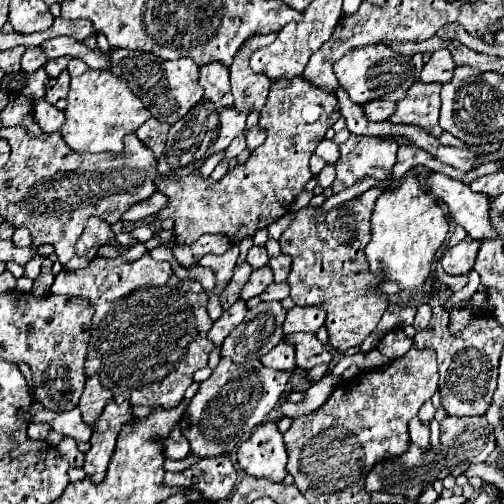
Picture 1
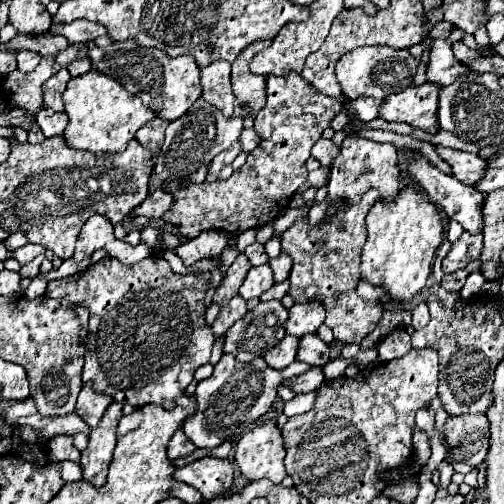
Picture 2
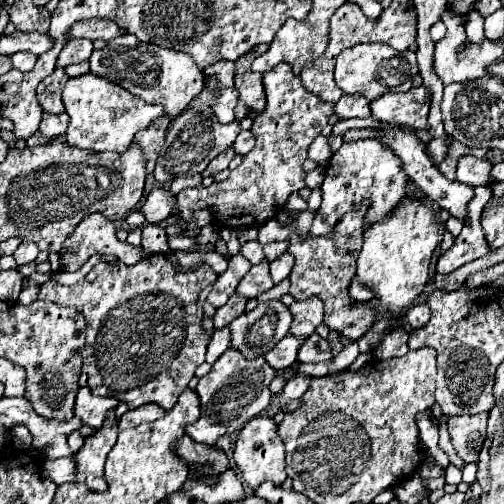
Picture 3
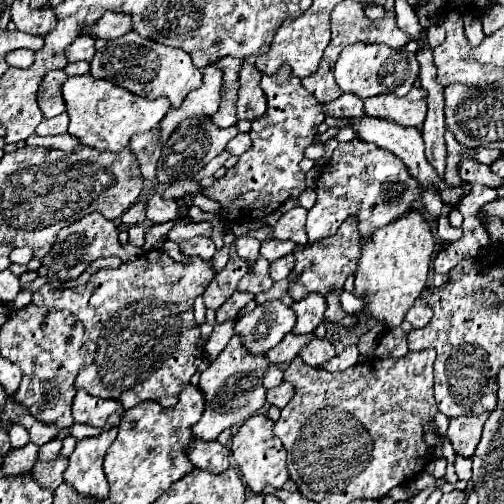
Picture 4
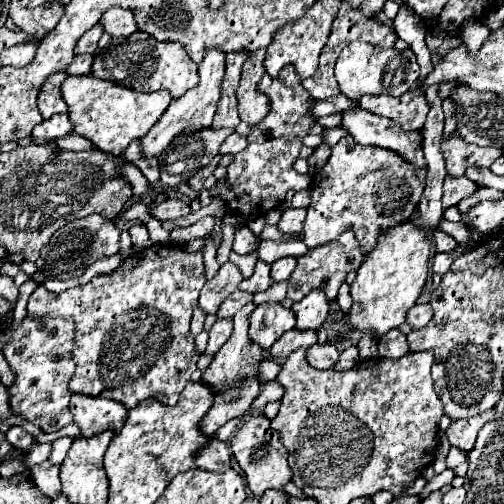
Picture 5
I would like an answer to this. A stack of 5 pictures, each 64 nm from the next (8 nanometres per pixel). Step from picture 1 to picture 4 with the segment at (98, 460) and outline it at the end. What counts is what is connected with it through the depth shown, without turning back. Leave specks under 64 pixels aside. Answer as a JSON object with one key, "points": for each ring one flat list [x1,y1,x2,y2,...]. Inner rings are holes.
{"points":[[116,428,104,430,94,438,84,438,76,442,74,452,68,458,68,468,64,470,64,484,72,486,80,496,94,498,98,502,108,496,108,480,102,470,102,458,108,446,116,438]]}

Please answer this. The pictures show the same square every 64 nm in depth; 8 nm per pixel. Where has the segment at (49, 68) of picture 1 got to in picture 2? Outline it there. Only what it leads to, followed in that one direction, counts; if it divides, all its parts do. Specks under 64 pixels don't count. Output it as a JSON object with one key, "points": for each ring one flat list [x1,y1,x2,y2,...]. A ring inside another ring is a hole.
{"points":[[82,42,82,44,70,44,64,52,60,52,58,54,58,58,56,58,56,70,58,68,66,68,68,66,68,62,72,62,72,60,76,60,76,58,84,58,88,54,88,46]]}

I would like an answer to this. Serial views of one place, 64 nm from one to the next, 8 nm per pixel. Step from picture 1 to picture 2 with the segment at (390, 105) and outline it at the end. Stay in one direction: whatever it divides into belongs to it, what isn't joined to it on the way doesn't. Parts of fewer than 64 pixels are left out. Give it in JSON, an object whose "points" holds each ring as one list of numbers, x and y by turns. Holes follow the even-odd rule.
{"points":[[360,96,356,100,348,100,348,104,342,104,344,110,350,114,350,116,356,116,358,120,374,120,378,118,378,106,380,106,380,100,374,100,374,98,366,98,366,96]]}

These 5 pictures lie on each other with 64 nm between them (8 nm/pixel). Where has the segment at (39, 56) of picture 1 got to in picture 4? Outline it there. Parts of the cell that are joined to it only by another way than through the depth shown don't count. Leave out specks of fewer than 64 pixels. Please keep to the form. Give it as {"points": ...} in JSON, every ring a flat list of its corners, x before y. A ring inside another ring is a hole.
{"points":[[16,50,16,52,8,52,6,56,6,62,8,66,16,66,16,68,28,68,32,62,34,62,34,52,28,52,28,50]]}

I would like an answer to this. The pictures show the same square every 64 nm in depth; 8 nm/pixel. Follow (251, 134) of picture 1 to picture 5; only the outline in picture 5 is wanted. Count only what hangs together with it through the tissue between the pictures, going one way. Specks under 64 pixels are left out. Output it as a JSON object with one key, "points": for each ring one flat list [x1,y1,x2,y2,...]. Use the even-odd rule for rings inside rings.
{"points":[[230,134,226,140,224,140,224,144,220,146,220,154,236,154,236,152,240,152,240,150,244,150,248,146,248,140,244,138,244,136,240,136,240,134]]}

